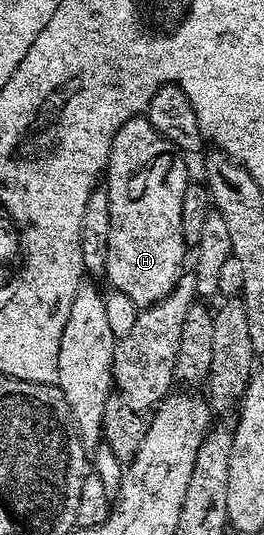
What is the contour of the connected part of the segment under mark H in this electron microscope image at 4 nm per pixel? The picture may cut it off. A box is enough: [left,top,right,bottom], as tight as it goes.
[105,115,191,306]

